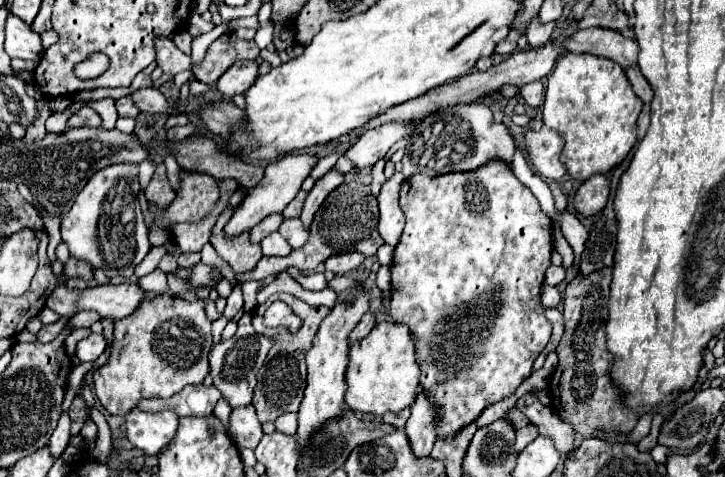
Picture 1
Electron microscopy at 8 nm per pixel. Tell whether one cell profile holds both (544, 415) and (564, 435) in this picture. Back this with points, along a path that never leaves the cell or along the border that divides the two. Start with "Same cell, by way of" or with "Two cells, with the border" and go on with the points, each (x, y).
Same cell, by way of (553, 427)

